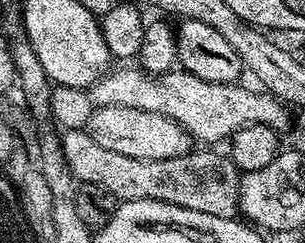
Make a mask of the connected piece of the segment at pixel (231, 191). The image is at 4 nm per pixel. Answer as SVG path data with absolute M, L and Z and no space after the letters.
M62 130L62 151L66 157L66 167L74 173L75 179L87 187L105 190L119 203L132 200L156 200L188 208L192 212L204 212L217 218L238 218L238 180L240 171L225 153L217 154L214 148L194 148L189 154L172 156L164 160L136 160L136 156L124 156L108 148L100 148L96 140L86 130Z

